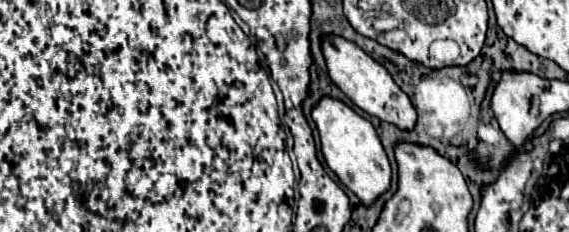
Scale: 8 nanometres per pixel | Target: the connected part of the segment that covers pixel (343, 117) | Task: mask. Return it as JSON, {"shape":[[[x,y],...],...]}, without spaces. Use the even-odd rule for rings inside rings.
{"shape":[[[329,95],[321,97],[313,107],[311,117],[319,129],[321,137],[321,153],[329,169],[339,177],[339,181],[351,189],[365,205],[371,205],[381,193],[389,189],[391,183],[391,167],[389,159],[381,147],[381,141],[373,129],[373,125],[355,113],[349,105]]]}

